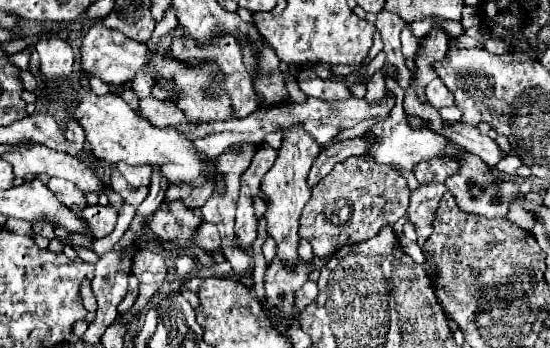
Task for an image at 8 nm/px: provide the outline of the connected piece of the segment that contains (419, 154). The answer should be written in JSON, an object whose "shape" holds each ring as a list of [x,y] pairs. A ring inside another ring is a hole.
{"shape":[[[395,96],[395,106],[389,112],[389,118],[385,118],[385,122],[377,122],[375,126],[371,126],[369,132],[373,136],[377,136],[377,144],[371,148],[369,154],[373,154],[375,160],[381,164],[397,164],[397,166],[405,168],[407,172],[413,172],[415,164],[419,164],[421,160],[445,156],[453,144],[449,142],[449,138],[445,138],[443,134],[437,134],[433,130],[409,128],[409,124],[405,122],[405,110],[403,110],[401,102],[403,102],[401,96]]]}

